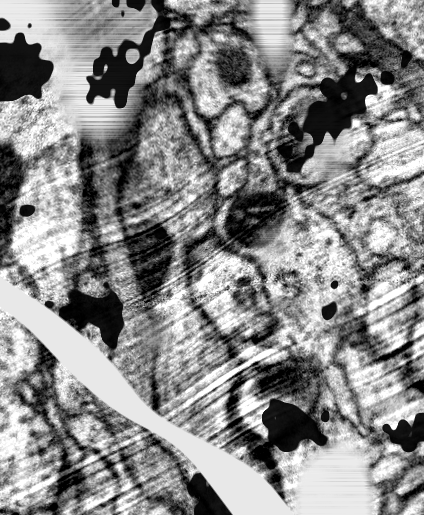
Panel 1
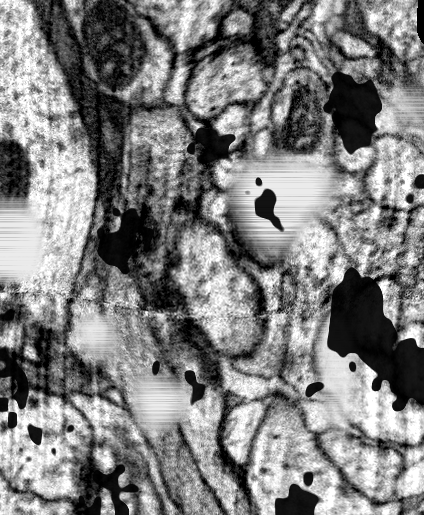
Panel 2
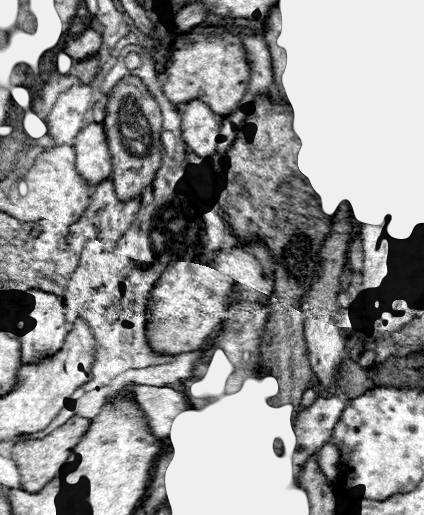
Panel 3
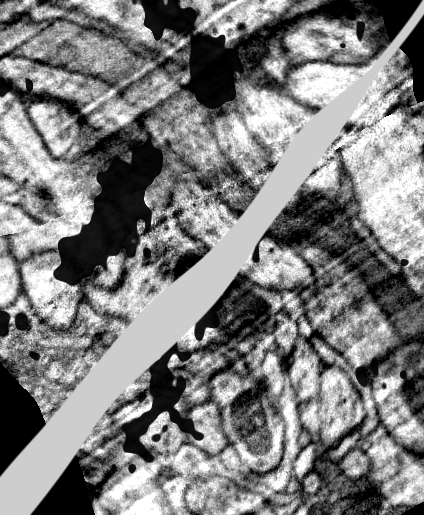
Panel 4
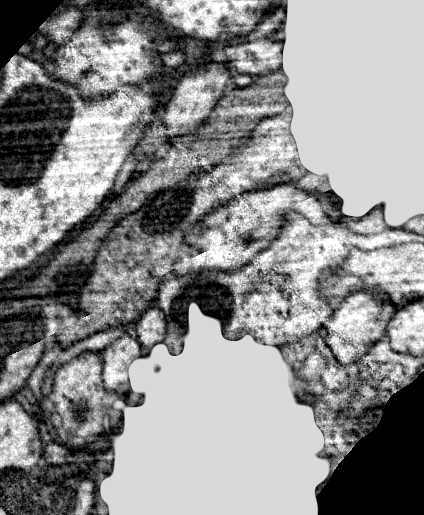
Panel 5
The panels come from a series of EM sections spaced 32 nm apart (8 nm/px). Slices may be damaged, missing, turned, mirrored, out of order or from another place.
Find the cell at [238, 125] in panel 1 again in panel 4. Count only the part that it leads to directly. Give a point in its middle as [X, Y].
[304, 368]

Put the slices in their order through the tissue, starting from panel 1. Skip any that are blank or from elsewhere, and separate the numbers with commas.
1, 5, 3, 2, 4

